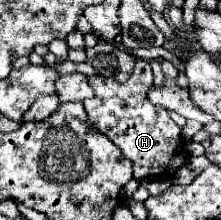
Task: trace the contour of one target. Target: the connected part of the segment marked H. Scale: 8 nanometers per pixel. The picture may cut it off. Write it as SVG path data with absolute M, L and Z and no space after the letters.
M137 60L135 70L127 82L93 76L91 86L95 88L95 96L83 102L89 122L99 132L103 132L123 152L125 158L133 162L133 176L137 180L173 176L187 162L187 150L179 126L171 120L163 106L155 106L147 100L151 84L153 72L149 62Z

